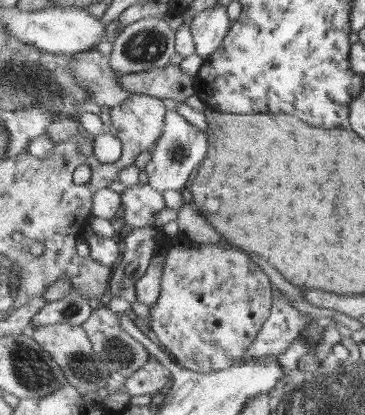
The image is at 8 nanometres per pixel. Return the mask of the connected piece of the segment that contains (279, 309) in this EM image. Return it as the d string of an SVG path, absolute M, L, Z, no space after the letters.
M275 290L270 319L259 332L250 350L240 360L247 362L252 358L283 354L293 344L293 340L299 339L306 332L305 329L310 324L311 318L291 306L289 298L281 290Z

